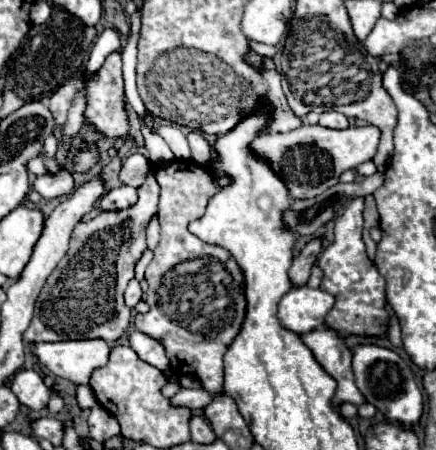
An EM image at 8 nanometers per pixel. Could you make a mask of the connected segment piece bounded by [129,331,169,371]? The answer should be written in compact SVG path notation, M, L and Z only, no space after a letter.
M133 331L133 333L129 335L129 347L131 347L145 363L149 363L149 365L153 365L153 367L157 367L157 369L161 369L161 371L167 371L167 369L169 369L169 359L167 359L167 355L165 355L163 345L161 345L157 339L153 339L153 337L149 337L149 335L141 333L141 331Z

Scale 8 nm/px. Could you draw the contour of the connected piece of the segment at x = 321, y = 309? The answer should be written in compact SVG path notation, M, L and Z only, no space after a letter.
M311 287L291 289L279 303L279 321L285 329L303 335L321 329L325 315L333 307L335 297Z

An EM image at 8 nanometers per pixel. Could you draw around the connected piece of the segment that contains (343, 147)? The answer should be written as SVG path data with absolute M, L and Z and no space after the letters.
M301 125L287 133L261 133L253 139L249 149L259 159L265 159L273 173L285 183L291 199L313 199L321 191L339 183L339 177L347 169L375 157L381 131L373 125L327 129L321 125Z

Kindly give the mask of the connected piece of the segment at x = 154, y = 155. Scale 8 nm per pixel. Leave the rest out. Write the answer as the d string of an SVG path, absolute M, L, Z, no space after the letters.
M143 119L141 121L141 133L143 133L143 139L145 139L145 149L149 151L149 161L155 165L155 167L165 167L169 163L175 161L175 155L173 151L169 149L169 145L157 135L153 133Z

